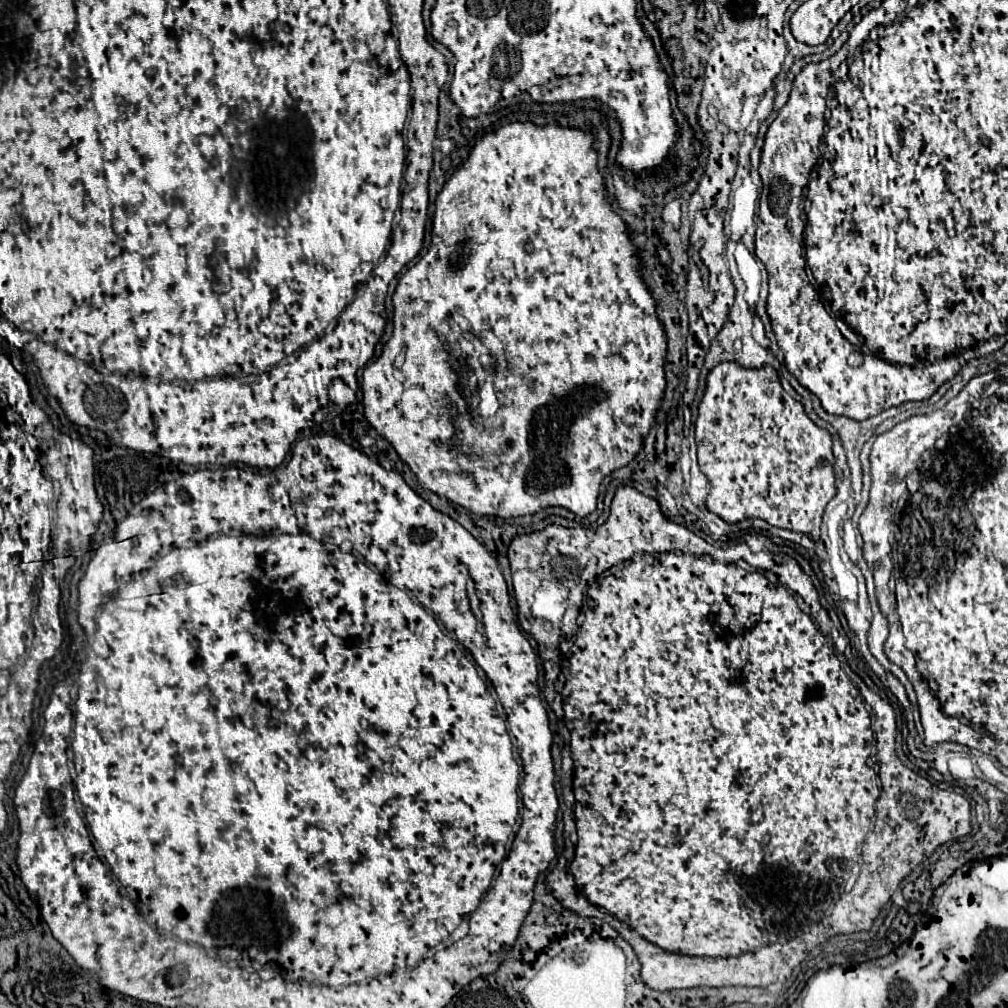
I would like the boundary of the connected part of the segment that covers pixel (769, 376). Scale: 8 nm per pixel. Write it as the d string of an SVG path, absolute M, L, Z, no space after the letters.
M720 363L706 377L706 391L696 419L698 465L710 481L706 509L726 523L762 519L774 527L806 533L812 541L820 539L822 513L836 495L832 437L806 415L802 403L794 401L778 379L774 367L764 365L746 369L738 363Z

